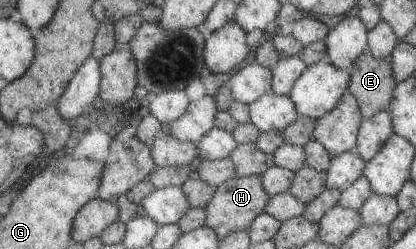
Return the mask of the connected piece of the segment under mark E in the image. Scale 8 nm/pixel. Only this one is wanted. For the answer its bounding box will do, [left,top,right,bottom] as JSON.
[347,52,396,118]

